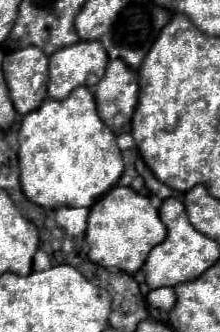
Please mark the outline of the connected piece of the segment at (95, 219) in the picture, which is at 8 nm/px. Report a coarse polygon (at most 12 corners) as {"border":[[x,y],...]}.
{"border":[[113,187],[85,239],[101,267],[137,273],[167,237],[150,197]]}

